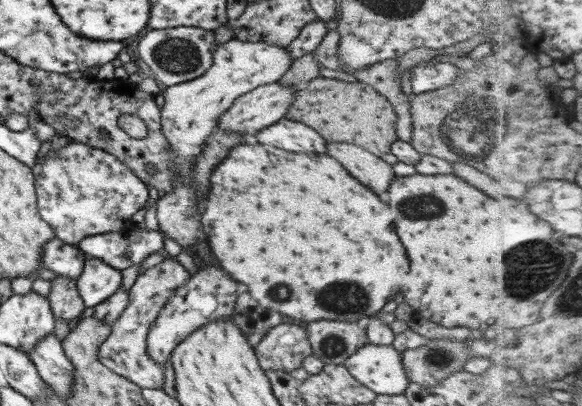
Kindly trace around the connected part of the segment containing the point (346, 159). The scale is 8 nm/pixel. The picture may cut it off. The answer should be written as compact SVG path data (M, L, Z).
M327 143L327 153L377 195L387 191L393 177L392 165L389 163L351 143Z

